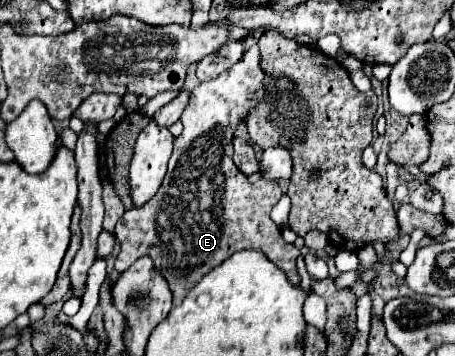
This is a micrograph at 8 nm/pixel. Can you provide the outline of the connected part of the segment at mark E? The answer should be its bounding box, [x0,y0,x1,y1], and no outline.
[114,44,300,306]

